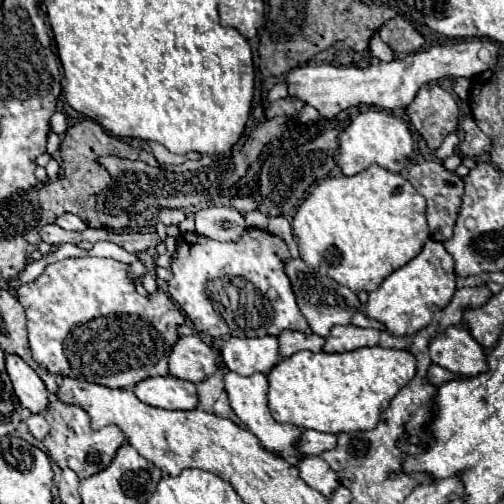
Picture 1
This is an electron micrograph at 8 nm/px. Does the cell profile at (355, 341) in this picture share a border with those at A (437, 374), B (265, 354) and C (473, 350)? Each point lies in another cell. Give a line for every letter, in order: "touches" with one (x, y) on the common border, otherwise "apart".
A: apart
B: apart
C: apart

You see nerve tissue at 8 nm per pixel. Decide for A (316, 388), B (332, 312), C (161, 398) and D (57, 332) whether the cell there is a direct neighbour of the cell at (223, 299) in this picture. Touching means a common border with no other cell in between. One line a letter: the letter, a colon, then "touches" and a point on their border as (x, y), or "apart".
A: apart
B: touches (294, 293)
C: apart
D: touches (176, 303)

